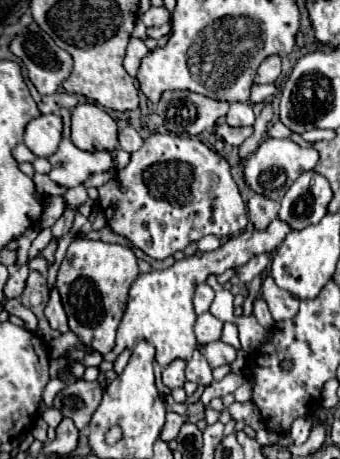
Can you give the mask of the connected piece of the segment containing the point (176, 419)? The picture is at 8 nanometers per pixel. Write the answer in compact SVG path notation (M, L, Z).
M169 412L169 414L167 414L167 420L165 420L163 428L161 428L159 438L161 438L163 442L171 442L171 440L175 440L183 422L185 422L183 416L179 416L179 414L175 414L175 412Z

